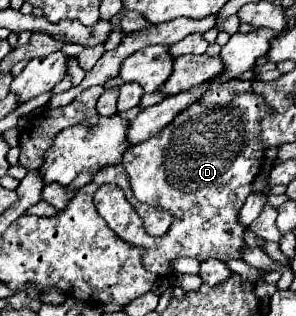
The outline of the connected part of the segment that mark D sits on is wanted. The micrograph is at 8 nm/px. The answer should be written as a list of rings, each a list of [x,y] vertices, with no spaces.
[[[229,79],[223,83],[211,83],[209,89],[203,93],[203,97],[197,99],[187,109],[183,109],[159,135],[153,135],[145,143],[129,147],[123,153],[121,165],[127,171],[127,177],[131,181],[131,189],[133,189],[135,197],[143,203],[157,205],[157,207],[163,207],[165,211],[171,211],[173,227],[161,237],[147,235],[143,229],[143,219],[135,213],[131,203],[125,199],[121,187],[117,187],[117,185],[101,185],[99,191],[95,191],[95,207],[97,207],[97,213],[107,221],[107,225],[113,229],[113,233],[119,239],[143,249],[141,263],[147,271],[165,275],[169,271],[169,263],[177,257],[193,257],[197,261],[203,261],[209,257],[215,257],[221,261],[241,257],[239,249],[243,245],[245,227],[237,223],[237,215],[239,215],[239,209],[243,207],[247,195],[251,193],[253,179],[261,171],[265,147],[261,145],[259,125],[265,119],[265,115],[269,115],[269,113],[271,113],[271,107],[265,103],[265,99],[261,95],[257,95],[253,91],[251,81]]]

